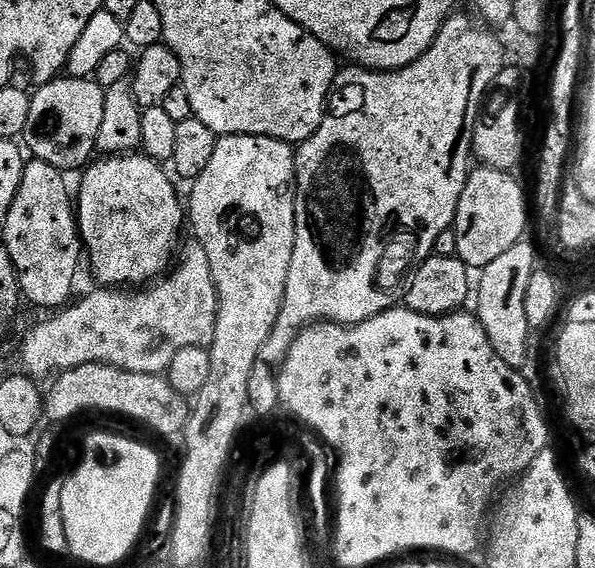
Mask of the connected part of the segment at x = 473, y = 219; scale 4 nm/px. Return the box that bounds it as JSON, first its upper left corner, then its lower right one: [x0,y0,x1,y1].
[454,167,530,271]

